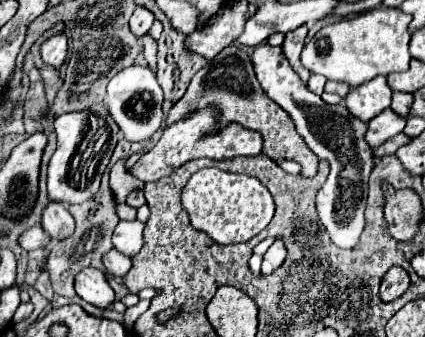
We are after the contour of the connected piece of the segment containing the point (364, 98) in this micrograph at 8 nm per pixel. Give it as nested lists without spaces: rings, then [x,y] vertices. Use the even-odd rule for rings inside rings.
[[[376,76],[370,82],[352,88],[346,96],[346,106],[352,116],[360,118],[362,122],[368,122],[378,112],[390,106],[390,98],[392,98],[392,90],[386,84],[386,76]]]

